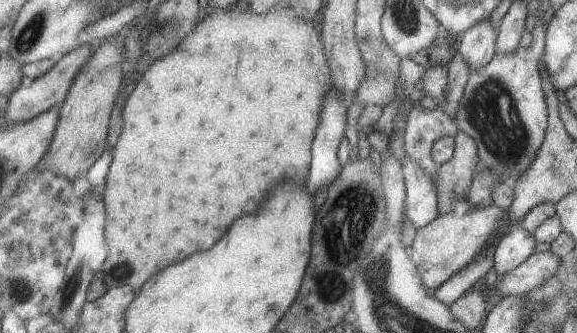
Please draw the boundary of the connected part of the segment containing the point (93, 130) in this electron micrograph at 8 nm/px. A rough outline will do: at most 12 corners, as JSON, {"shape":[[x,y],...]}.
{"shape":[[124,33],[95,45],[42,161],[86,175],[108,147],[123,88]]}

